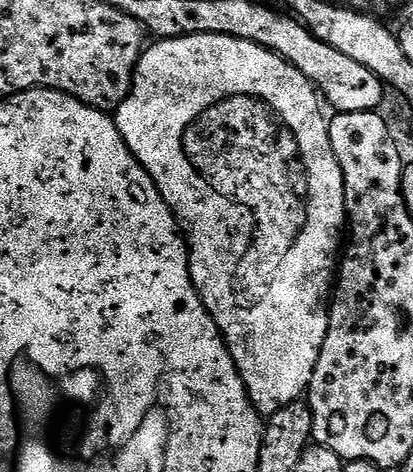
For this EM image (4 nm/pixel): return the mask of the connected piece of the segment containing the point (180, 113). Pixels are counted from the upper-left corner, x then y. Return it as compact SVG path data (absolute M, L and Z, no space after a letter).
M201 34L200 36L178 36L172 40L156 39L155 45L148 47L144 51L143 57L140 58L138 66L135 68L135 77L131 83L131 93L125 98L125 102L121 102L121 106L116 108L113 113L113 119L117 130L121 134L121 138L127 143L129 151L135 155L137 162L142 166L153 178L153 182L157 186L157 190L161 194L161 198L169 206L171 213L175 215L175 219L179 221L182 231L185 233L185 239L191 254L191 281L195 283L196 290L199 291L199 297L203 299L203 304L207 307L207 313L213 318L213 322L223 333L223 338L227 342L227 348L231 351L233 362L237 366L239 376L243 380L243 386L247 389L247 398L255 406L255 411L260 417L268 418L275 412L281 410L282 407L288 406L294 400L303 400L305 393L313 382L313 370L317 370L317 358L321 358L321 346L325 342L325 334L329 330L329 301L333 296L333 273L337 268L337 257L341 252L341 244L339 248L339 239L344 239L345 225L347 223L347 211L345 210L345 186L343 185L343 175L341 174L341 166L337 166L337 158L333 154L333 146L329 142L329 123L328 117L323 117L324 105L321 103L321 97L315 91L314 86L305 78L305 74L301 74L294 66L288 64L286 60L280 58L275 52L270 52L268 48L262 48L260 44L254 44L248 40L241 38L233 38L232 36L222 36L221 34Z

